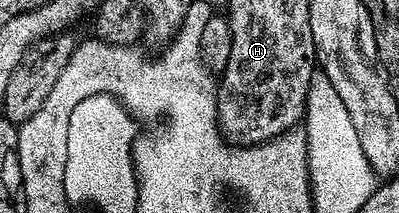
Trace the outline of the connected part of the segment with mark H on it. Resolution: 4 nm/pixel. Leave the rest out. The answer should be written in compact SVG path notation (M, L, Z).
M236 21L230 23L230 36L232 37L232 53L228 57L228 65L220 72L222 84L218 87L218 99L216 95L216 106L218 108L218 129L223 139L231 145L257 145L259 143L267 143L270 139L277 139L280 135L285 135L291 129L303 122L306 113L306 98L308 97L308 85L312 81L316 70L316 56L314 54L314 42L312 41L312 33L308 33L308 41L302 39L300 43L294 43L294 49L286 49L282 47L280 39L288 29L264 29L264 25L250 25L250 21Z

